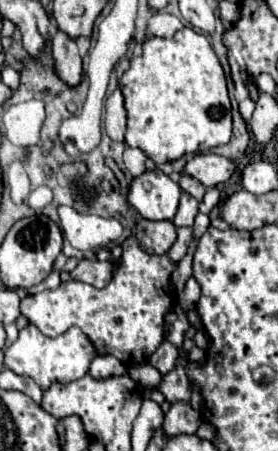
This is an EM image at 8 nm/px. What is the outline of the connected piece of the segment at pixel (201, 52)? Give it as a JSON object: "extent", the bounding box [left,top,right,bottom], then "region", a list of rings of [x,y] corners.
{"extent":[120,28,232,164],"region":[[[192,28],[180,30],[180,42],[176,38],[148,38],[142,56],[132,58],[130,68],[120,78],[120,90],[128,112],[126,144],[138,146],[156,164],[172,162],[184,154],[196,154],[230,140],[232,114],[224,70],[212,50],[210,38],[200,32],[196,34]]]}

